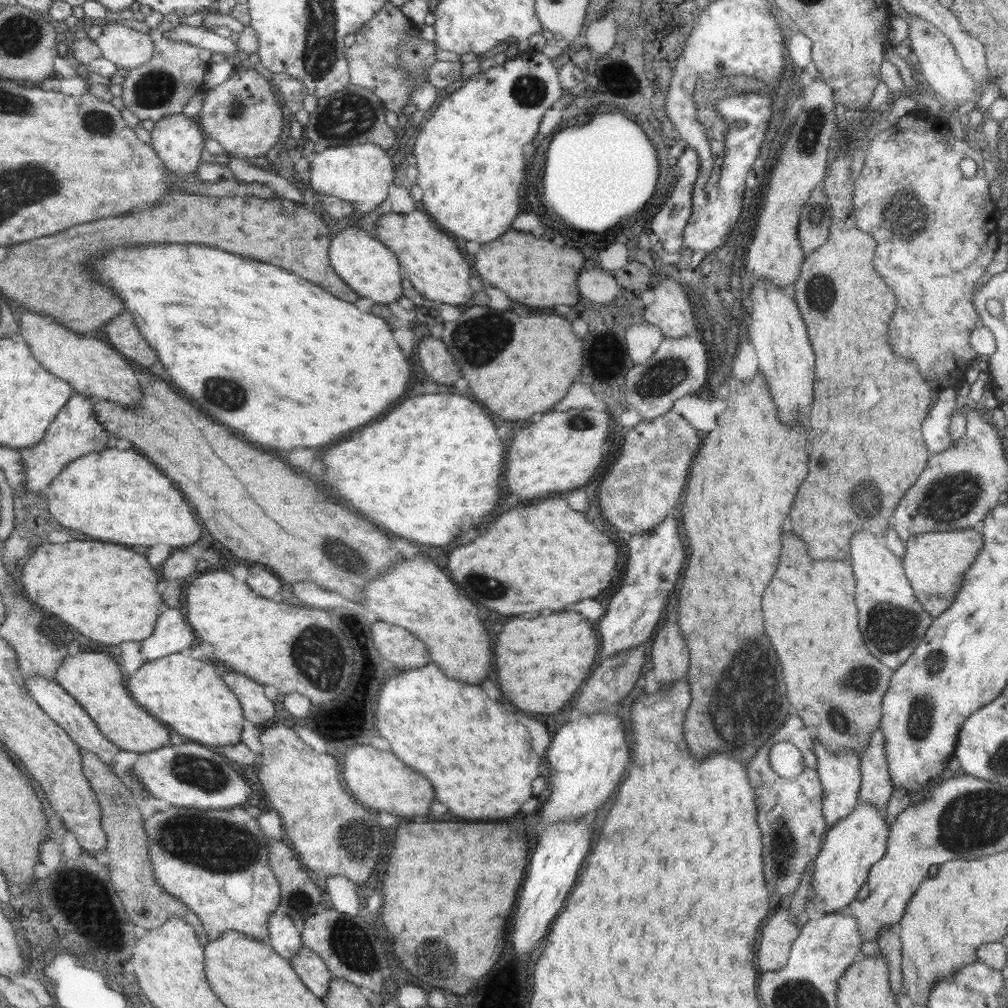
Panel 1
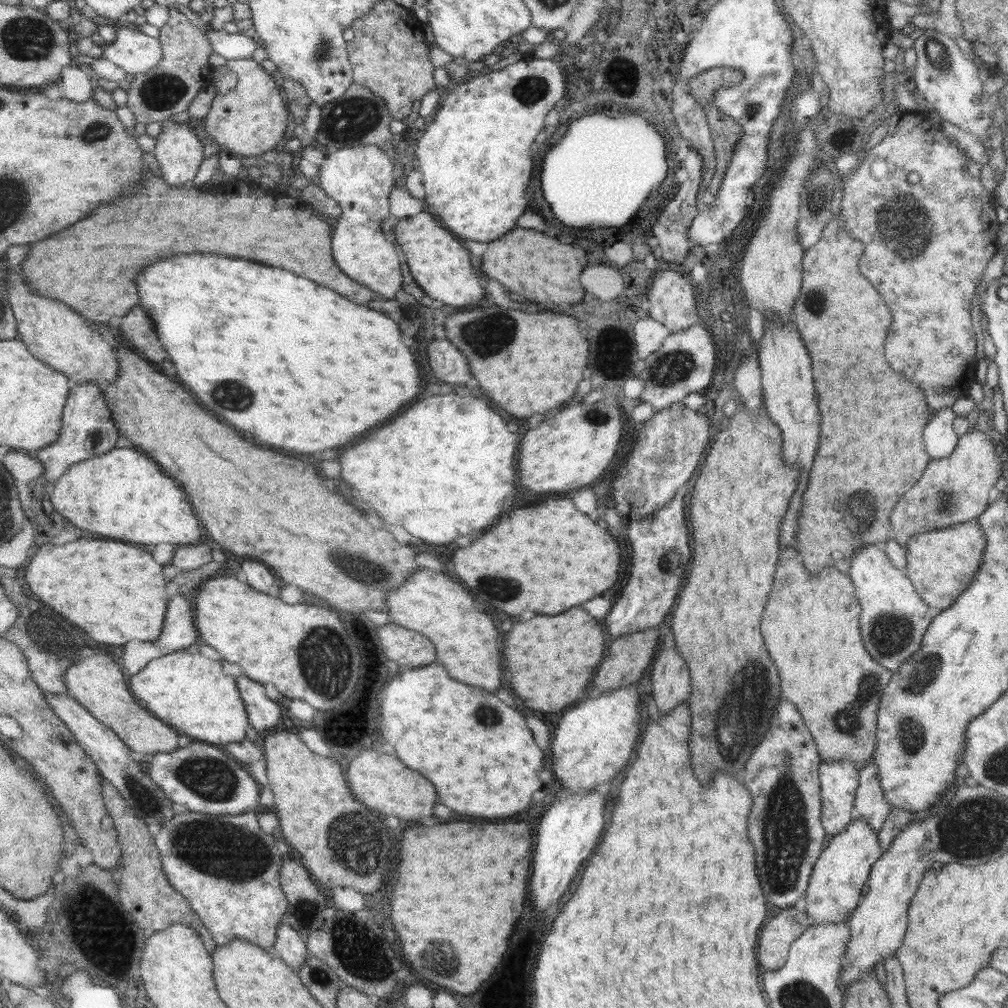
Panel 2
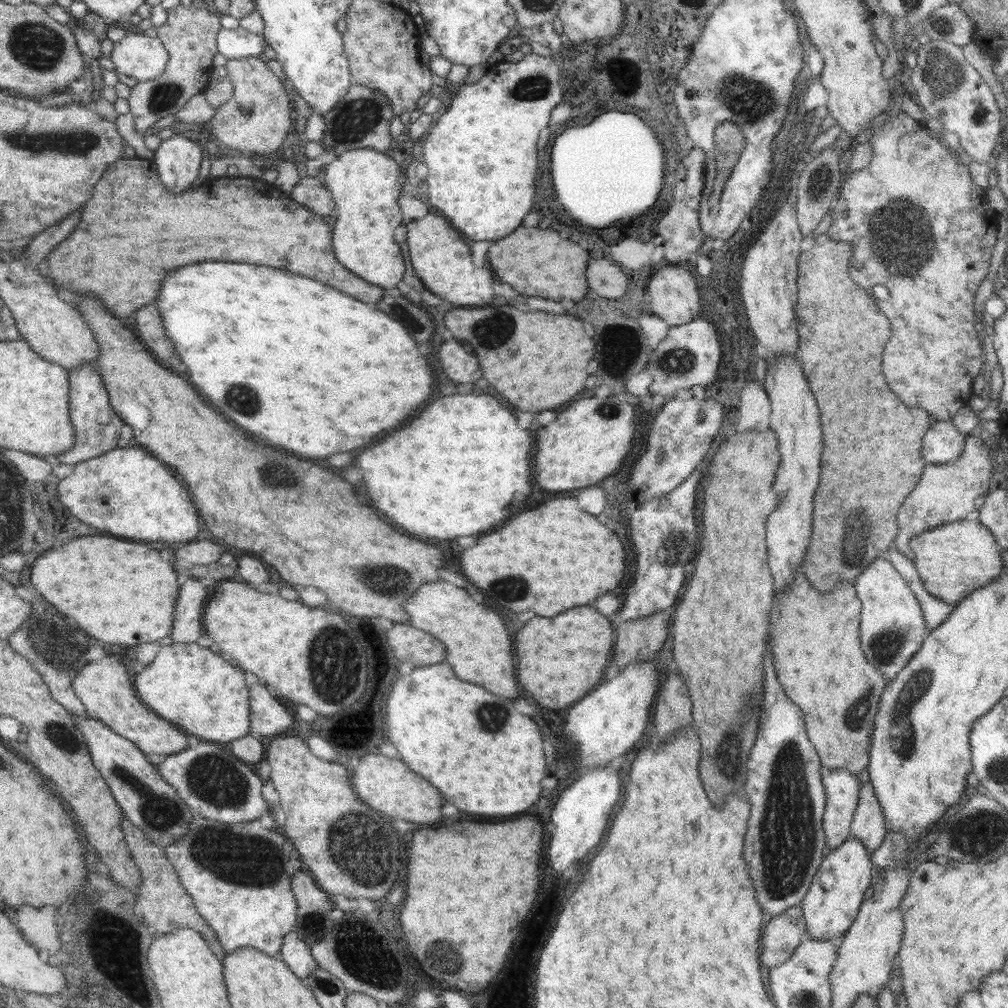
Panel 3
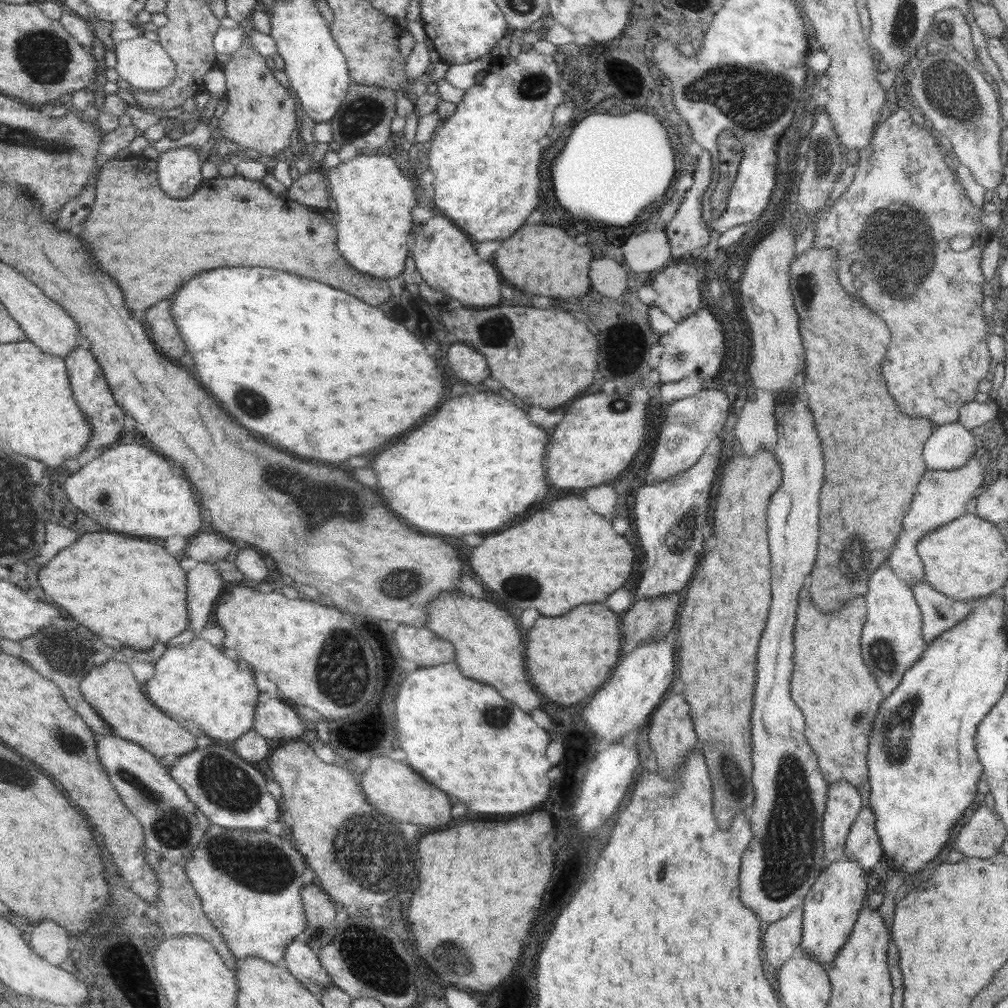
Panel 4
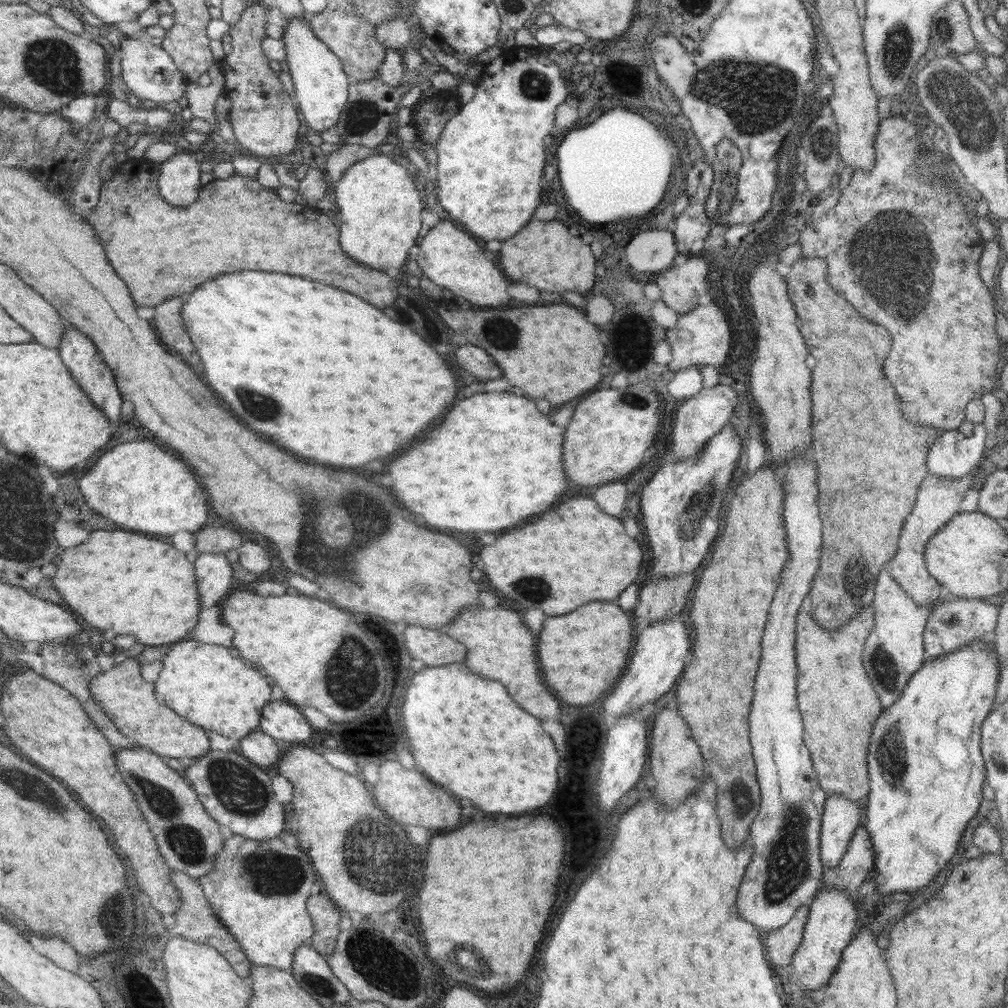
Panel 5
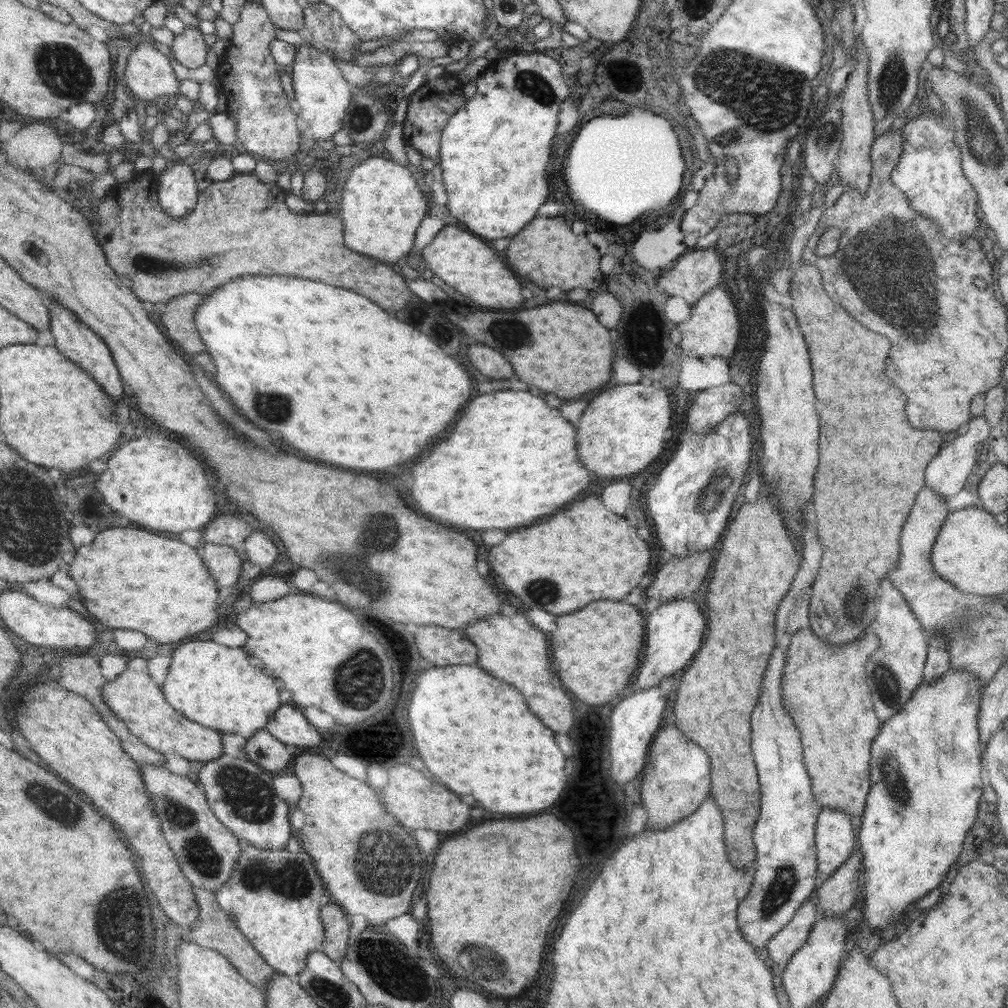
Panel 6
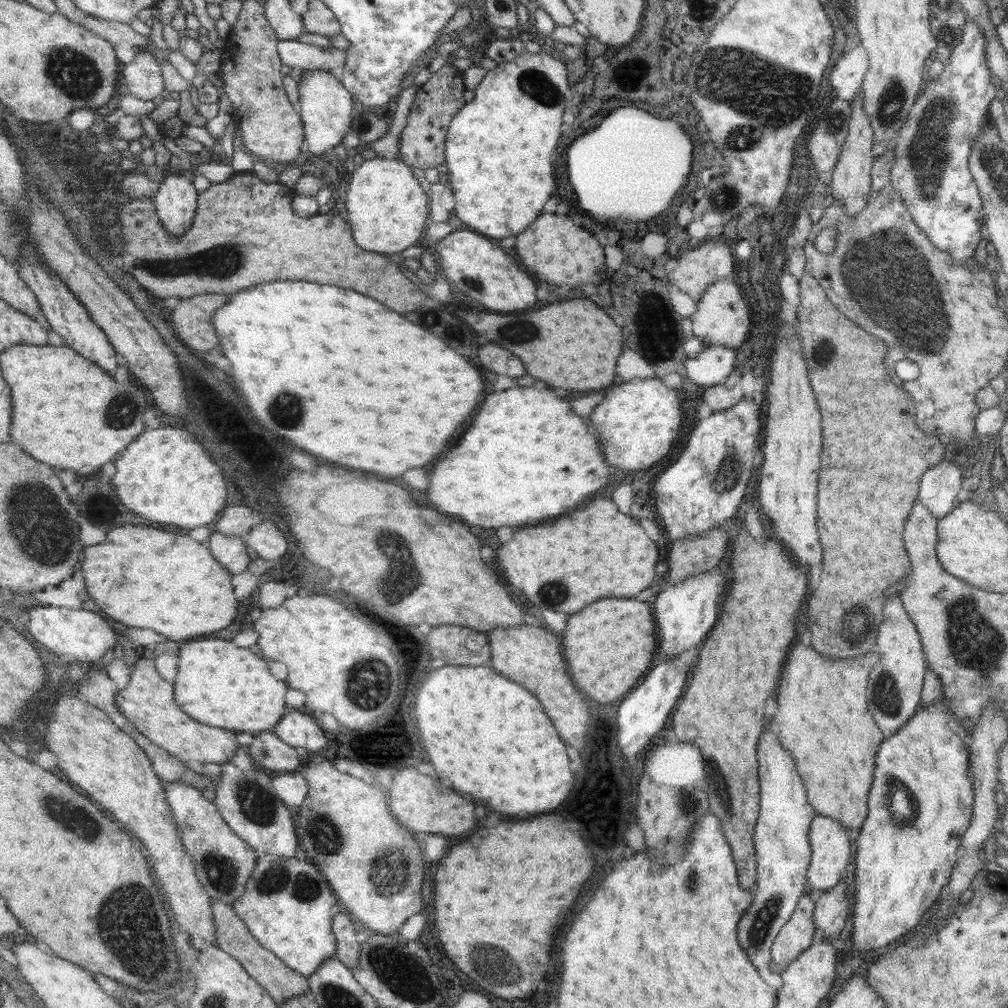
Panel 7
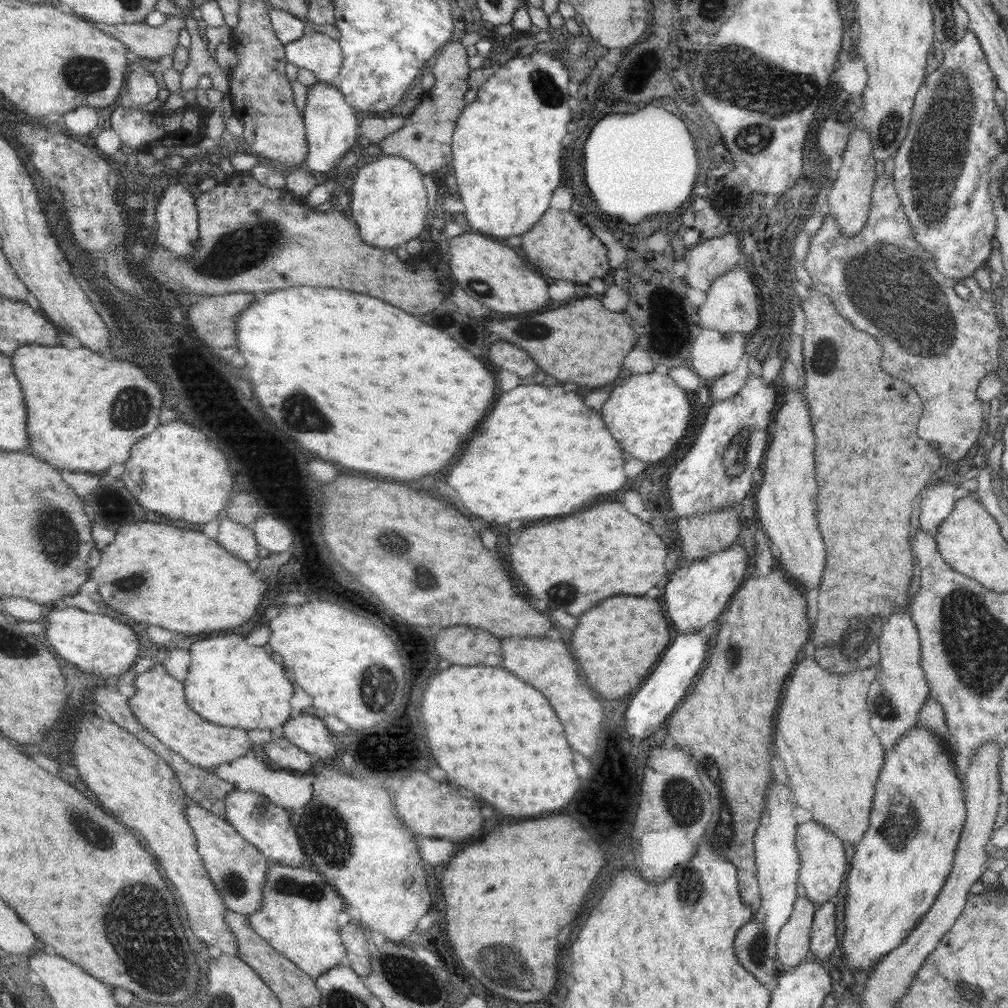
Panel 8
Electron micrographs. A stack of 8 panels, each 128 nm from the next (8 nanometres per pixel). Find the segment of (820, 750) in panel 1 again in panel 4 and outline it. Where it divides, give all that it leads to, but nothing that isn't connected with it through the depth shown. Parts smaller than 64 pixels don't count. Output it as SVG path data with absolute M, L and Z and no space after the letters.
M846 780L827 786L827 803L823 817L824 854L829 863L845 856L850 827L862 811L859 789Z

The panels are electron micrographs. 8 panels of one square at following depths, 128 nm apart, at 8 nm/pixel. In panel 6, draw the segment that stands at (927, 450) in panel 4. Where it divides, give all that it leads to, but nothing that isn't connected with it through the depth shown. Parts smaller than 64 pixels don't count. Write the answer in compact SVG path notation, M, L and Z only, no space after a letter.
M978 413L978 417L972 417L968 423L969 428L966 434L960 436L953 434L946 439L940 452L930 460L925 470L925 486L928 486L932 492L936 492L944 503L950 503L950 498L964 488L967 476L972 473L976 463L979 449L986 445L988 436L992 432L990 424L982 413Z

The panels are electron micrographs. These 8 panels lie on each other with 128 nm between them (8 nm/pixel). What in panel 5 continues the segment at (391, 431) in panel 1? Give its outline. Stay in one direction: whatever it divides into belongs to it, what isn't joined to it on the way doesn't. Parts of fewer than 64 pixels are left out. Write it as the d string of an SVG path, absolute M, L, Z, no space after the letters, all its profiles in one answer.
M488 392L488 394L476 394L472 398L466 398L466 400L460 400L456 402L450 412L446 414L444 422L418 438L418 442L408 448L402 456L398 456L392 464L390 464L390 476L394 478L394 492L396 496L404 502L404 506L410 510L410 512L418 512L424 522L428 526L434 526L434 528L452 528L452 530L460 530L460 532L472 532L472 530L482 530L482 532L496 532L496 530L502 530L502 528L510 528L510 526L516 526L520 524L524 518L530 518L530 516L536 516L540 512L546 512L550 506L552 506L552 500L554 502L560 502L562 496L566 494L568 490L568 476L564 472L564 462L562 462L562 440L564 440L564 428L562 426L556 426L552 424L550 416L544 416L542 412L538 412L536 404L528 398L522 398L522 396L514 396L514 394L508 394L508 392Z

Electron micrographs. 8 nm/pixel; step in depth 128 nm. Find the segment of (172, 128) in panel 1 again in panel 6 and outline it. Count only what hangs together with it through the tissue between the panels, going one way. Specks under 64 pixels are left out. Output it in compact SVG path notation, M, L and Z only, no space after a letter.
M174 159L156 179L156 198L164 214L182 218L192 212L199 191L194 172L186 161Z

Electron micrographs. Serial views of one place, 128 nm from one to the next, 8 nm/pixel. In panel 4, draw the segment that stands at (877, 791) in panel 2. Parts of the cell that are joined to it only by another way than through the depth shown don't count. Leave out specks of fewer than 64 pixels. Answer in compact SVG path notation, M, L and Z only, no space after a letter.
M870 806L862 807L846 838L845 856L858 862L867 876L880 869L884 859L875 824L875 815Z

